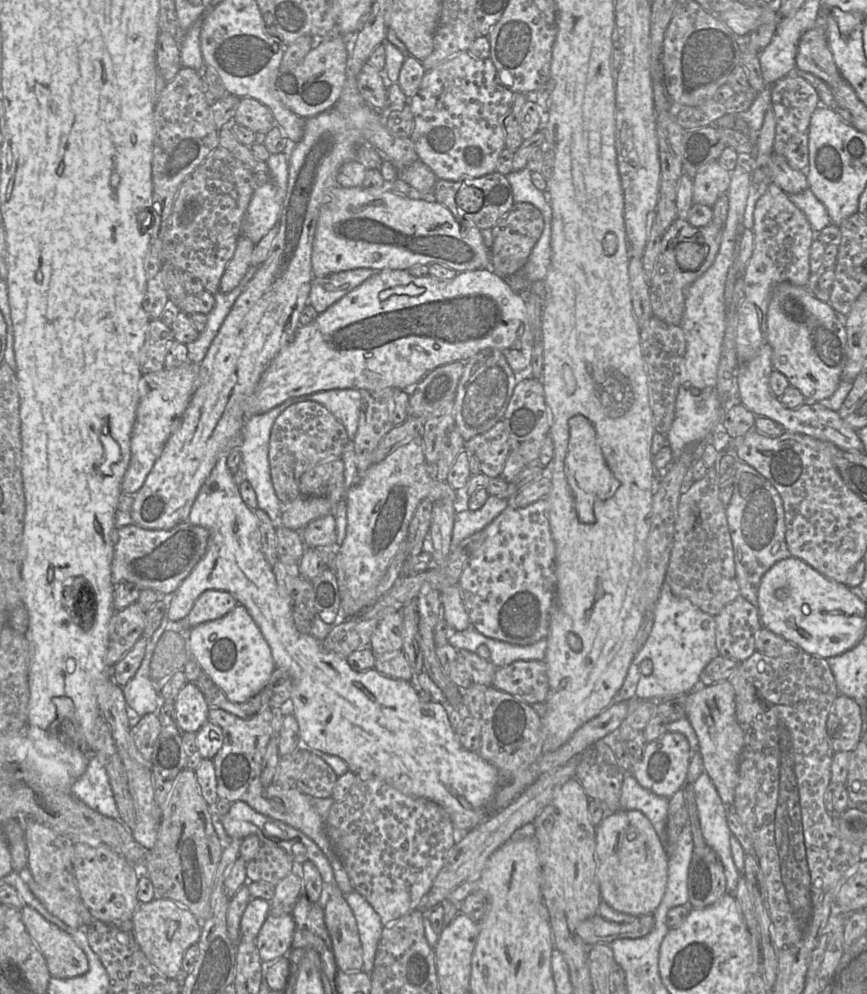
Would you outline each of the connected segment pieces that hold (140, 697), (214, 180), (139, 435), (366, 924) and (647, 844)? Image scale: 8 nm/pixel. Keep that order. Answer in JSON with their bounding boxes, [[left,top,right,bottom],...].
[[123,613,169,727],[143,146,255,320],[121,362,199,495],[344,890,383,975],[595,810,668,917]]

